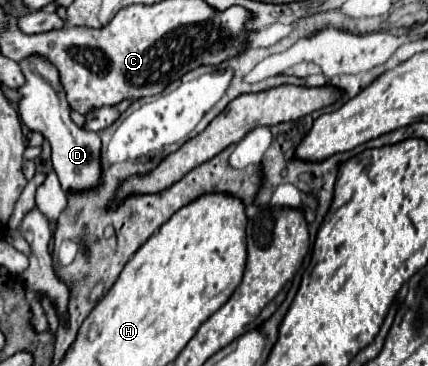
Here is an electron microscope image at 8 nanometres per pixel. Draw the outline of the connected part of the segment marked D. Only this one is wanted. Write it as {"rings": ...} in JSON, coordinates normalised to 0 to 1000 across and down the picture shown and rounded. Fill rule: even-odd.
{"rings":[[[65,153],[47,164],[47,191],[56,202],[56,230],[37,240],[47,257],[42,306],[47,328],[70,350],[93,361],[121,393],[121,454],[140,486],[145,519],[206,519],[234,503],[234,372],[224,361],[196,361],[164,322],[164,284],[154,273],[154,246],[145,240],[136,191],[103,153]]]}

